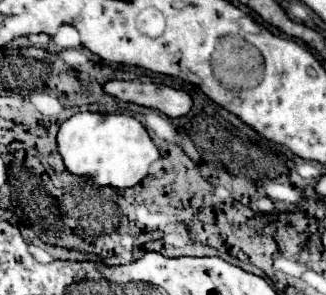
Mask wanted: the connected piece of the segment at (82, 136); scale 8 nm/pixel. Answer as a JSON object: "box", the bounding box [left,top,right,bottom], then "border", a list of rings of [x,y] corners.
{"box":[57,113,159,189],"border":[[[77,113],[67,119],[57,135],[59,153],[65,167],[75,173],[93,179],[97,185],[109,185],[117,189],[133,187],[147,177],[153,161],[159,159],[159,149],[151,141],[145,127],[129,115],[115,113]]]}

